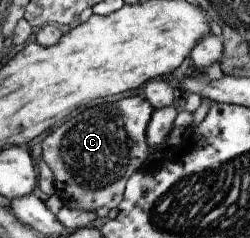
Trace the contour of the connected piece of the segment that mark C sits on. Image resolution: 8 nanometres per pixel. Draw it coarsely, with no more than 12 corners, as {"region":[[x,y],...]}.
{"region":[[144,94],[80,111],[42,142],[64,205],[119,207],[152,152]]}

